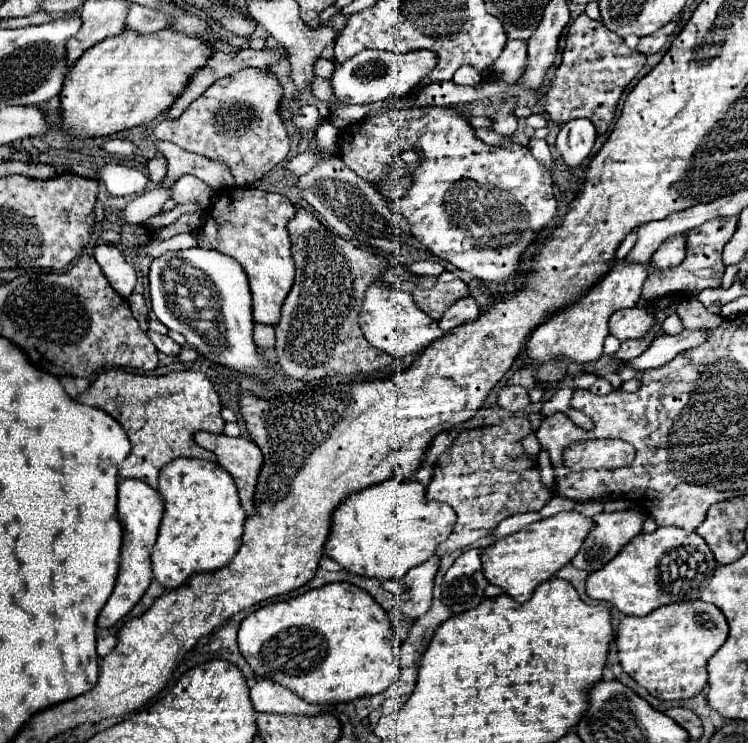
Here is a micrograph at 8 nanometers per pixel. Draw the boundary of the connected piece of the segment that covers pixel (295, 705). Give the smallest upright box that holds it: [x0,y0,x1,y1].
[250,678,338,714]

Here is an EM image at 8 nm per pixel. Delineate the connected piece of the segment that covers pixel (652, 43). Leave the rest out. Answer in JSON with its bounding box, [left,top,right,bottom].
[636,18,680,54]

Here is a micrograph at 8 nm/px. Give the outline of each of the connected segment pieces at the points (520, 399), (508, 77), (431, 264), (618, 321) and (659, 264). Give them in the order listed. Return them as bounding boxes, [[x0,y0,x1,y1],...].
[[498,386,530,412],[492,40,528,84],[408,260,443,276],[610,308,654,340],[650,236,686,270]]

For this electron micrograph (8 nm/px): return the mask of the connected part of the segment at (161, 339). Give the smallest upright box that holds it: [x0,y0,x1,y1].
[146,330,180,356]

